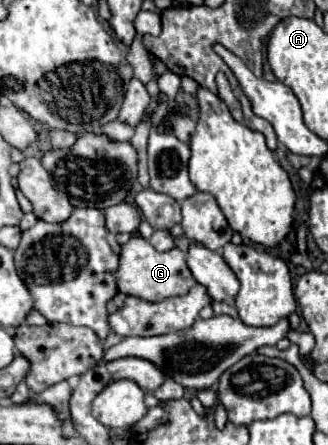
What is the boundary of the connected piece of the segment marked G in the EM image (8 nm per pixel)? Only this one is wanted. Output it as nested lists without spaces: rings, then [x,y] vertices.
[[[133,235],[125,245],[121,245],[119,267],[117,267],[117,273],[113,273],[113,277],[117,277],[119,293],[133,295],[133,297],[139,297],[143,301],[153,301],[153,303],[163,301],[167,297],[175,297],[175,295],[185,295],[193,285],[197,285],[197,281],[193,279],[185,263],[185,253],[181,249],[175,247],[171,251],[159,253],[141,235]]]

